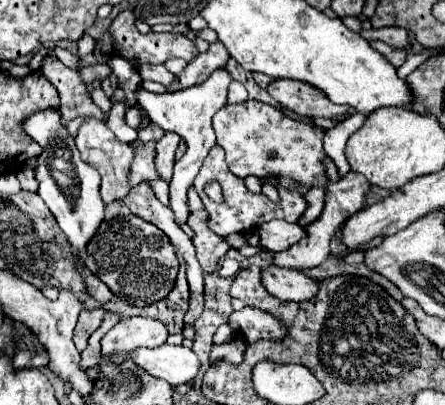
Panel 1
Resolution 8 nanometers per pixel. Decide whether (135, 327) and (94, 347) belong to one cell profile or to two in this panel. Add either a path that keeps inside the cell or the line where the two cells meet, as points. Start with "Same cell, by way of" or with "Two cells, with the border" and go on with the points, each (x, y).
Two cells, with the border (102, 353), (101, 341), (104, 338), (104, 334), (116, 326), (122, 319)

